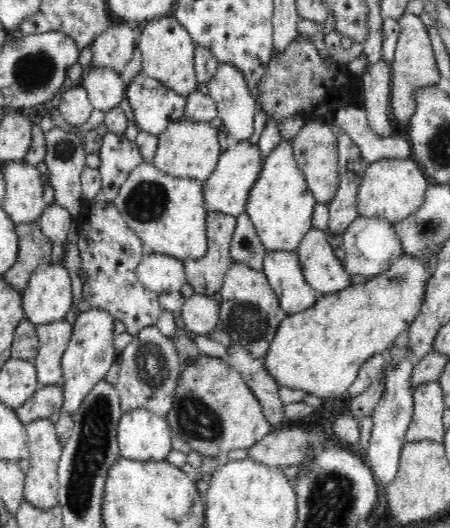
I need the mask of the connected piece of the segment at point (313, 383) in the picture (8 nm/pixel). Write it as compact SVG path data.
M402 252L386 272L369 277L362 283L350 283L340 292L317 297L310 308L298 314L288 314L282 320L273 342L270 343L268 354L262 359L266 369L279 385L306 391L306 394L322 398L347 398L346 391L356 380L362 364L374 354L384 354L398 335L409 329L415 316L418 316L430 276L432 264L422 261L420 257L412 257Z

